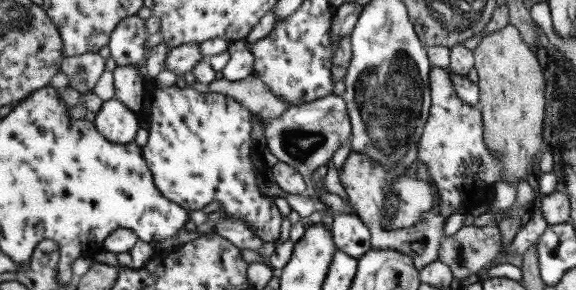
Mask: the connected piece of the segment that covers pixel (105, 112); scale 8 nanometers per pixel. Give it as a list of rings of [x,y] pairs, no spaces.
[[[113,97],[104,102],[94,122],[110,143],[126,145],[134,142],[144,122],[138,116],[139,113]]]

